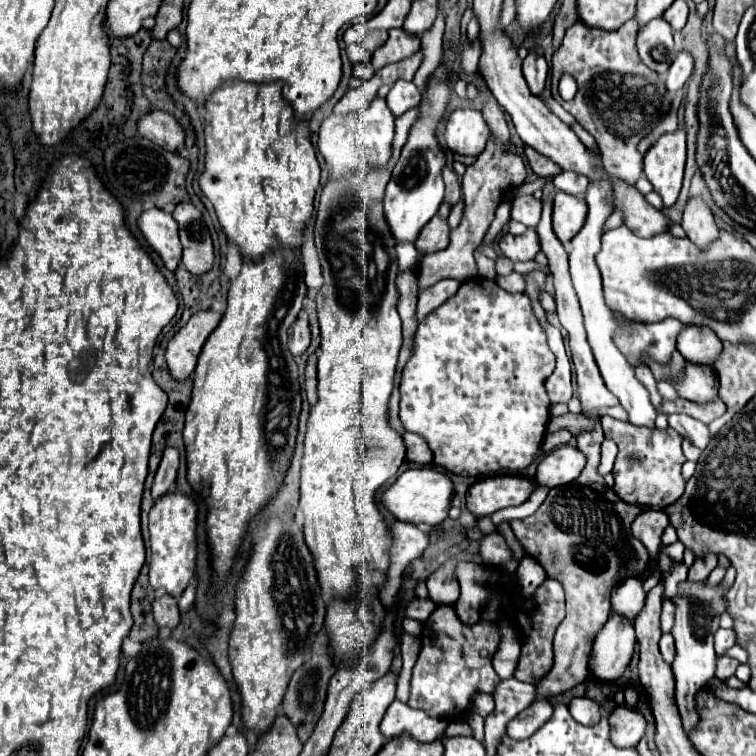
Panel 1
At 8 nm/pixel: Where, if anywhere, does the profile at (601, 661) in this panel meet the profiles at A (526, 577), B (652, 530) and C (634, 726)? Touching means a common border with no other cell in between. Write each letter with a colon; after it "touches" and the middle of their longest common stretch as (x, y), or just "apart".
A: apart
B: apart
C: apart

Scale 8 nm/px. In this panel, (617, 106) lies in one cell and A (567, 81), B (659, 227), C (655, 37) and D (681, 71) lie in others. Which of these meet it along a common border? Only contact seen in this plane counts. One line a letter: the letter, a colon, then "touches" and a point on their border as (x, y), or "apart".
A: touches (576, 87)
B: touches (621, 180)
C: touches (641, 59)
D: touches (665, 86)

